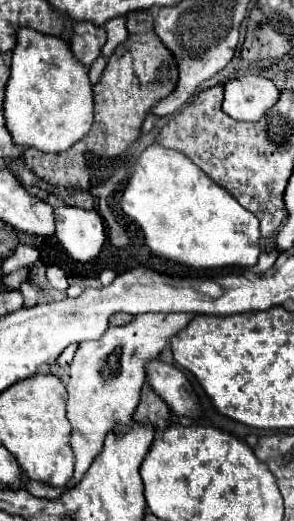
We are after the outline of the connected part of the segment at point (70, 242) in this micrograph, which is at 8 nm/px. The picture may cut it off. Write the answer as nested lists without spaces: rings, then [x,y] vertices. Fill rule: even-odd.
[[[61,206],[55,214],[55,236],[75,262],[91,262],[105,242],[103,218],[95,210]]]

